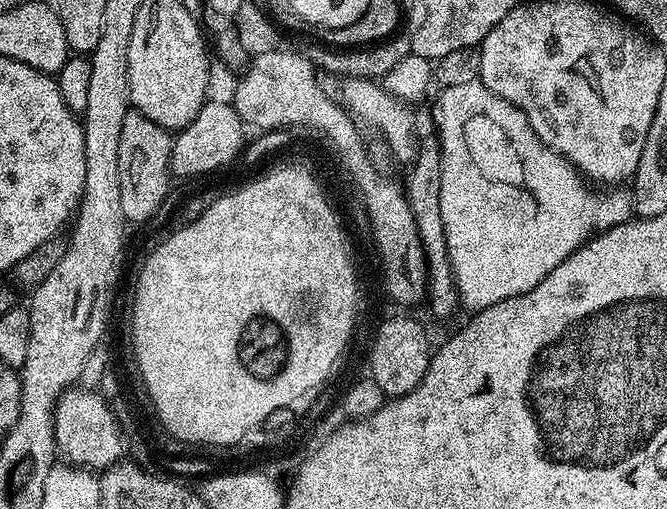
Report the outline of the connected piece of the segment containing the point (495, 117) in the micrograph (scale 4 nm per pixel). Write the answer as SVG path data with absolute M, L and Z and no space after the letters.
M478 78L458 82L445 92L440 102L438 124L437 133L441 141L440 157L442 158L442 227L446 230L446 246L450 254L450 266L454 274L456 293L460 295L459 307L461 309L469 308L469 313L481 312L486 310L486 306L494 306L494 302L502 302L506 298L514 298L518 294L526 294L530 290L534 290L534 286L538 286L538 282L542 282L542 278L546 278L546 274L550 274L550 270L554 270L554 266L566 262L566 258L570 258L570 254L574 254L574 250L581 248L586 241L592 239L593 236L600 235L601 232L610 230L614 226L622 226L626 221L633 219L631 191L620 186L613 187L611 190L601 190L586 182L569 160L562 158L542 143L538 134L534 134L534 130L530 126L526 114L522 114L522 110L518 110L510 102L498 98L498 94L491 92Z

